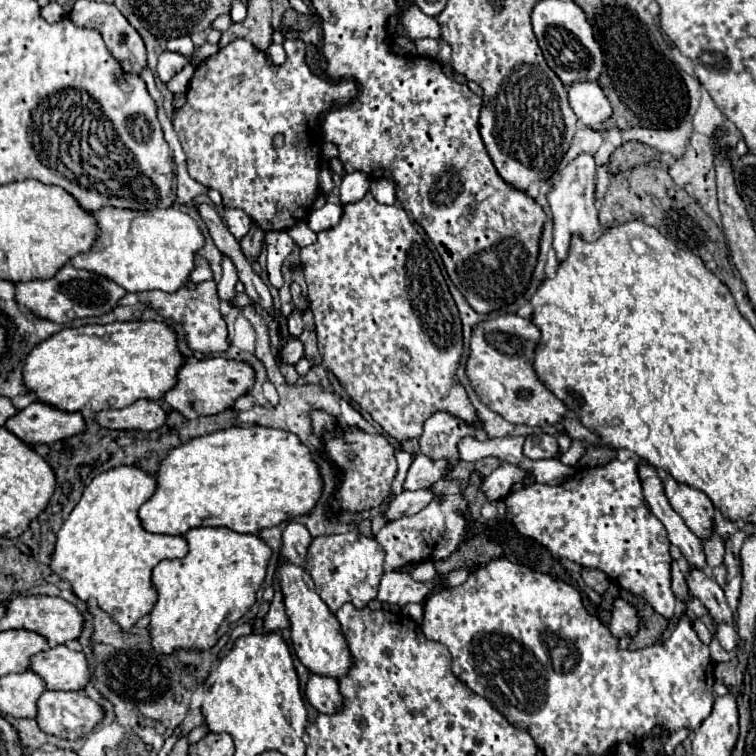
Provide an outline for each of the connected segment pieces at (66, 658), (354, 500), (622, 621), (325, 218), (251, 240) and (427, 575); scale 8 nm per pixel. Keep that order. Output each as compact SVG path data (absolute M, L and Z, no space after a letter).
M54 646L36 654L30 660L30 668L42 676L48 690L84 690L90 682L84 652L70 650L68 646Z
M342 428L342 436L334 436L334 432L328 432L324 436L324 446L328 458L334 462L334 466L340 470L342 482L334 496L334 510L348 510L348 512L360 512L378 506L388 494L392 480L396 476L396 458L394 448L386 442L384 436L372 436L362 430L350 430Z
M616 598L614 600L614 608L612 608L612 620L608 624L610 632L614 638L624 638L624 636L636 636L638 632L638 610L624 598Z
M326 202L322 208L310 212L306 224L308 224L310 230L328 230L334 224L338 224L340 216L342 216L342 206Z
M252 224L250 232L240 240L240 250L248 262L256 262L260 250L262 250L262 244L264 244L264 232L256 224Z
M430 560L418 564L418 566L412 570L412 576L414 576L414 580L418 580L418 582L434 582L434 578L436 578L434 564L432 564Z

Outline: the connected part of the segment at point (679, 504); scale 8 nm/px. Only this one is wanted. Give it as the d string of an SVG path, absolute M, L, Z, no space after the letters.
M674 478L664 480L664 492L672 504L672 508L684 518L688 528L698 538L708 538L712 532L712 516L714 516L714 504L710 498L682 482L676 482Z

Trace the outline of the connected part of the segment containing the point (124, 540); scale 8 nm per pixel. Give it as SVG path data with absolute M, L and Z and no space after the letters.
M116 466L116 468L110 468L102 474L98 474L84 488L80 502L76 504L76 508L72 510L72 514L60 528L52 564L50 564L52 570L62 580L68 580L72 584L72 590L80 600L86 602L88 598L94 596L98 600L98 606L104 612L108 612L110 616L114 616L114 620L118 620L118 624L122 624L122 628L126 628L126 630L130 630L138 618L152 612L152 608L158 600L158 592L152 584L152 568L164 558L184 558L188 552L188 544L186 544L184 536L152 534L142 528L138 510L154 494L156 484L158 482L156 482L154 474L146 472L140 466Z

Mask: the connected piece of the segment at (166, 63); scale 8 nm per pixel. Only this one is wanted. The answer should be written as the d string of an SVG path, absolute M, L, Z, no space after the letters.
M162 52L158 58L158 78L166 84L176 72L180 72L184 68L188 60L184 56L178 56L176 52Z

